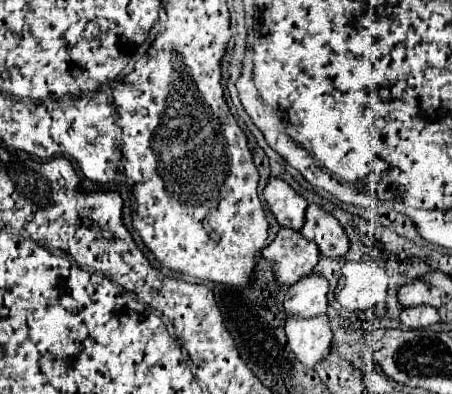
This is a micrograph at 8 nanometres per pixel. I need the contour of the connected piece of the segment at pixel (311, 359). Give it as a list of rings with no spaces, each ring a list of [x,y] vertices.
[[[325,314],[309,320],[289,318],[285,324],[285,334],[289,340],[289,348],[307,368],[319,364],[327,356],[333,342],[333,332]]]

